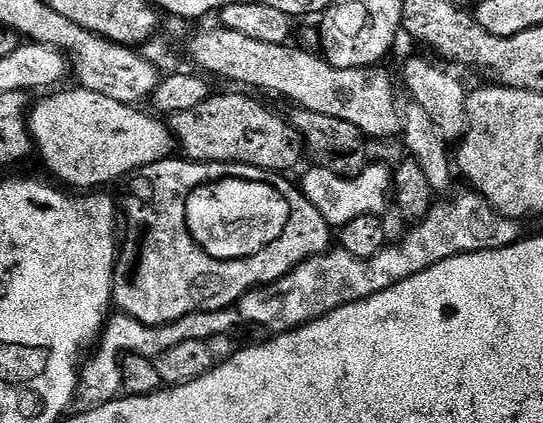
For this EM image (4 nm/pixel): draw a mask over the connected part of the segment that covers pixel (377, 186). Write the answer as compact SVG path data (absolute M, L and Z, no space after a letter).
M373 163L363 167L357 175L349 177L337 175L317 165L311 166L311 171L300 182L302 196L312 201L316 209L320 209L324 221L334 229L341 229L345 223L352 221L352 217L385 216L386 199L388 203L392 195L392 171L382 163Z

